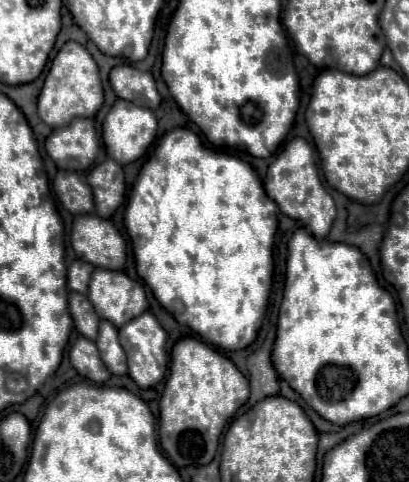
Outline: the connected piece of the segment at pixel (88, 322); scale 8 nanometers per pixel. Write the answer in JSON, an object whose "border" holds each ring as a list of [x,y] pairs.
{"border":[[[69,292],[69,312],[73,316],[75,328],[89,340],[97,338],[97,324],[99,324],[99,316],[93,310],[91,302],[87,300],[87,296],[77,294],[77,292]]]}

